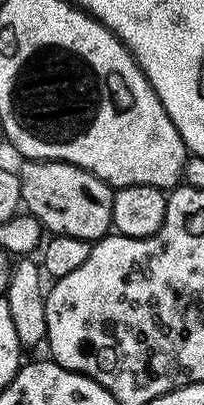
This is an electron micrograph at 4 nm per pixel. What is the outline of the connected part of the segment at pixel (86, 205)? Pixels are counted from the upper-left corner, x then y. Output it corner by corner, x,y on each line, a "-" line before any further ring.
31,161
20,169
22,179
22,205
25,212
31,213
42,224
43,230
54,235
72,235
76,239
84,239
91,243
99,241
111,232
114,220
112,219
112,203
115,190
105,181
82,169
79,165
69,165
67,161

